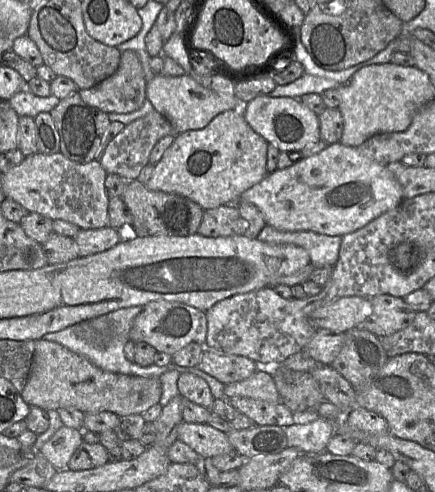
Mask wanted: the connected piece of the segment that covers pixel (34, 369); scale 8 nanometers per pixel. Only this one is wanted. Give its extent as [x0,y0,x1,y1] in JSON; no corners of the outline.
[20,338,162,417]

